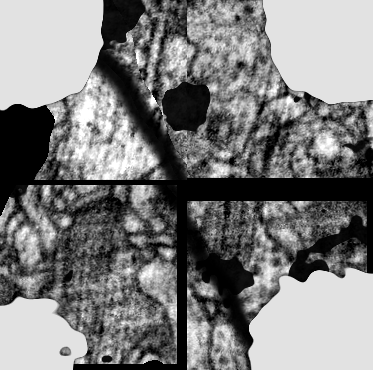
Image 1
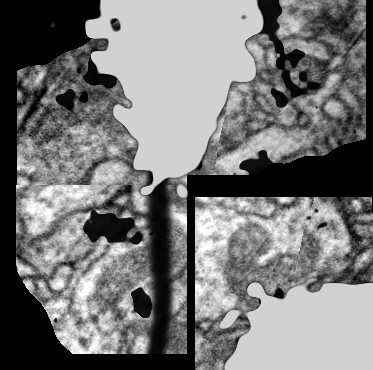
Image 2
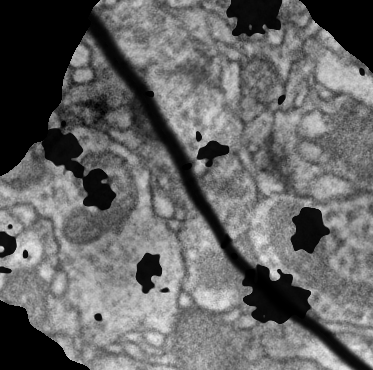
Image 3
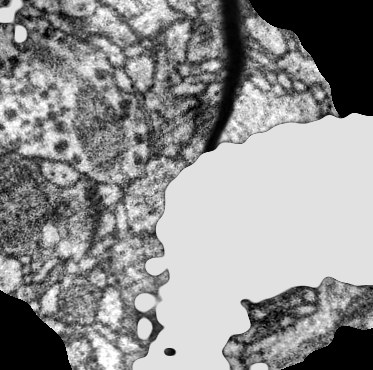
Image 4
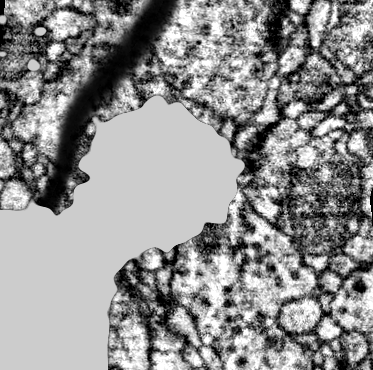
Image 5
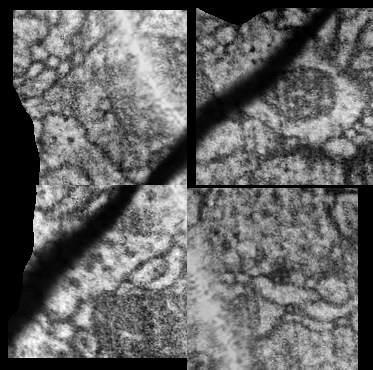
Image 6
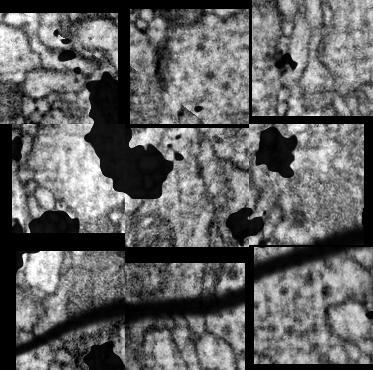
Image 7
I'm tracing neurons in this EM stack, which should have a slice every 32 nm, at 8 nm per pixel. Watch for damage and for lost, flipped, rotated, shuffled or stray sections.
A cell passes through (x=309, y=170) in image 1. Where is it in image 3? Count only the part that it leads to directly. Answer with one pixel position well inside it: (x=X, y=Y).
(x=313, y=152)

